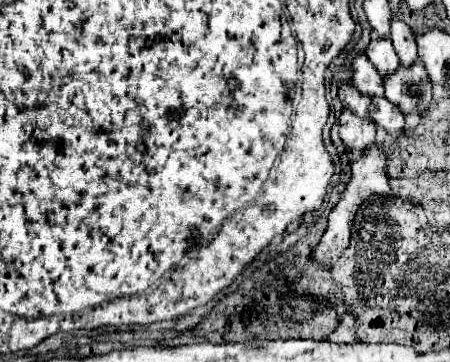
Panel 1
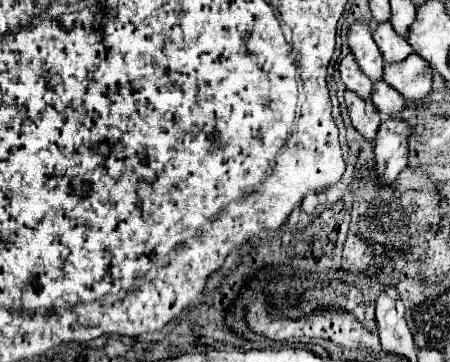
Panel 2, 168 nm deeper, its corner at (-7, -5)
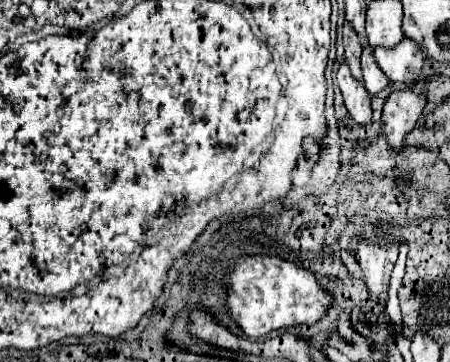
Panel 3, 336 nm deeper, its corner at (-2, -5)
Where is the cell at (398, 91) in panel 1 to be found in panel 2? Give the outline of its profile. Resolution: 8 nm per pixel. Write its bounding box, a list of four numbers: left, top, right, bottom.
[383,53,431,101]

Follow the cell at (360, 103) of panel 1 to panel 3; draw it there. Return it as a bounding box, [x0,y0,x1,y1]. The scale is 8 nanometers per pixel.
[342,23,362,83]

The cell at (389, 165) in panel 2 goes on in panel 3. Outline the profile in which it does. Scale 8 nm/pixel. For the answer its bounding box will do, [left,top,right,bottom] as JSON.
[382,91,426,149]

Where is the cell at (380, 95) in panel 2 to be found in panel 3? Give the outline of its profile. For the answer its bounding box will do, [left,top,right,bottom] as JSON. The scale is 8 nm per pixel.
[362,47,390,95]

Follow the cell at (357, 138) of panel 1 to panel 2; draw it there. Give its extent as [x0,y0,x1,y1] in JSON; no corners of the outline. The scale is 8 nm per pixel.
[345,91,381,139]

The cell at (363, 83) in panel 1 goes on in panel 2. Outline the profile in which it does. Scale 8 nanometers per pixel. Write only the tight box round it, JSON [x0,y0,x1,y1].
[347,21,383,81]

